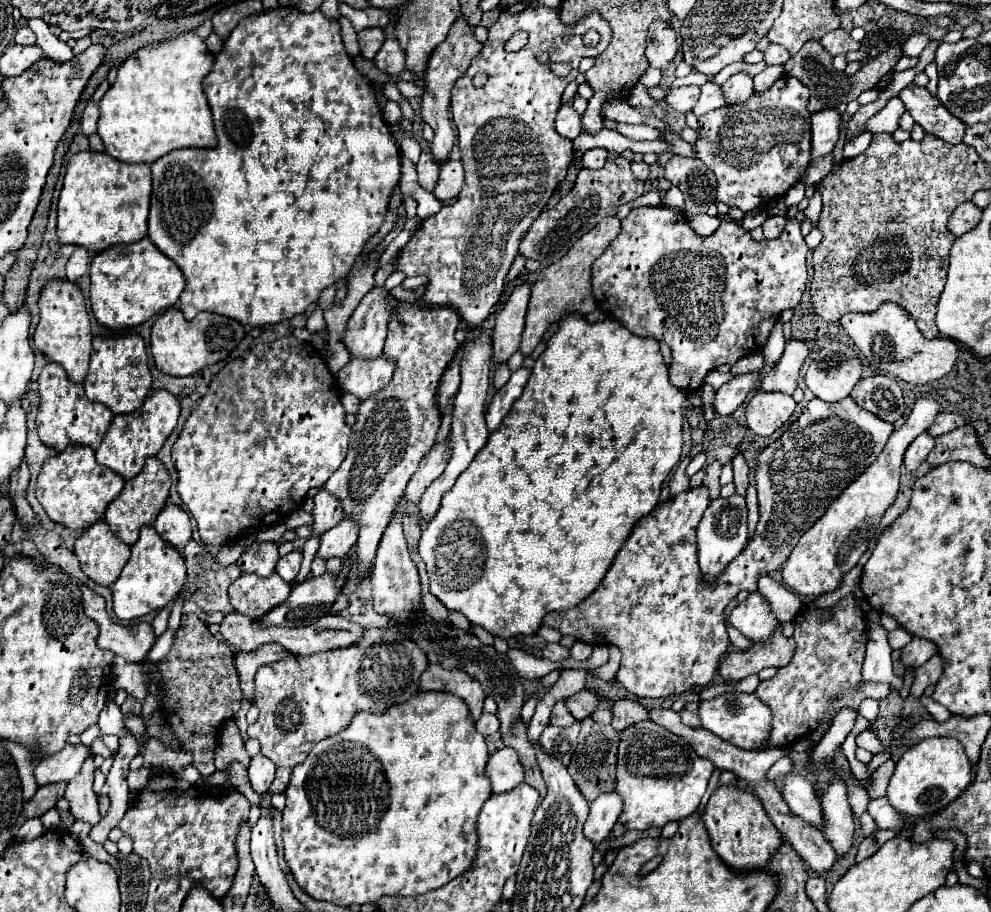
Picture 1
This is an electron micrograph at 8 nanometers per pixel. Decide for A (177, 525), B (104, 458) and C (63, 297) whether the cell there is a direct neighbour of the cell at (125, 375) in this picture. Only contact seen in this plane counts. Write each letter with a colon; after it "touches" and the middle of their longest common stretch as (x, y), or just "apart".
A: apart
B: touches (137, 408)
C: touches (89, 359)

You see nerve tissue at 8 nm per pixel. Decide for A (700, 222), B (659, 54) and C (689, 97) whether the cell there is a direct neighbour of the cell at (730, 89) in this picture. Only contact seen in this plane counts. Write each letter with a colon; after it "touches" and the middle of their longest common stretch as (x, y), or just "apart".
A: apart
B: apart
C: apart

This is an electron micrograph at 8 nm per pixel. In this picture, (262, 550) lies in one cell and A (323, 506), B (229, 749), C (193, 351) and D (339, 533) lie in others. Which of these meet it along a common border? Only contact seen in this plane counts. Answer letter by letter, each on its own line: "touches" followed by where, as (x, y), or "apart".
A: apart
B: apart
C: apart
D: apart

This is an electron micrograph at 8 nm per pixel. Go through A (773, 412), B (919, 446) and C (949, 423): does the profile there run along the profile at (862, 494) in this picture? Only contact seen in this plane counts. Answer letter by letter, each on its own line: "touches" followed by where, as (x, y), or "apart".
A: apart
B: touches (911, 443)
C: touches (933, 420)

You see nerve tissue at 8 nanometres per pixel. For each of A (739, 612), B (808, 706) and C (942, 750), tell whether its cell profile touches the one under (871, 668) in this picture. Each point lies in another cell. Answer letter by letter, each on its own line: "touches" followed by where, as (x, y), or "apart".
A: apart
B: touches (863, 662)
C: apart

